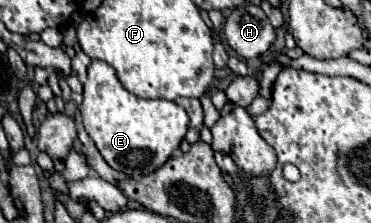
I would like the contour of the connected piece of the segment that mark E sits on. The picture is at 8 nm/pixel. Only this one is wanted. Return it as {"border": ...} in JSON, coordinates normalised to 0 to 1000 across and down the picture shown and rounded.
{"border":[[[251,269],[235,323],[240,350],[229,368],[224,466],[213,493],[229,583],[283,726],[358,807],[434,753],[499,619],[509,565],[499,493],[461,448],[396,448],[353,422],[332,395],[310,314],[272,269]]]}

